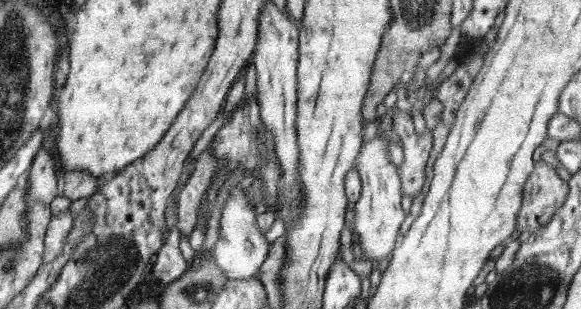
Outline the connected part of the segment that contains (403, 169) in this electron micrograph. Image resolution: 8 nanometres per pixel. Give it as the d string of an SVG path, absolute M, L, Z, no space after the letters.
M400 110L395 111L392 119L393 129L403 143L404 162L397 166L404 199L410 201L424 185L424 166L432 149L435 138L432 131L416 134L413 130L413 117Z

